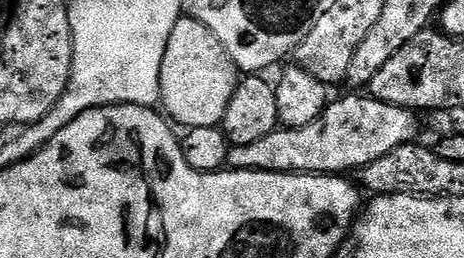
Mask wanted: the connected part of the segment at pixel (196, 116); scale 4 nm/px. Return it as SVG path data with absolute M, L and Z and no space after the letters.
M189 16L179 18L176 28L172 28L172 36L168 36L168 48L164 48L164 60L160 64L161 109L179 127L182 125L182 128L218 126L224 112L228 112L228 104L232 100L232 94L236 92L239 81L240 71L238 67L228 56L224 44L220 44L220 40L216 40L213 32L204 24L200 24L200 20Z

